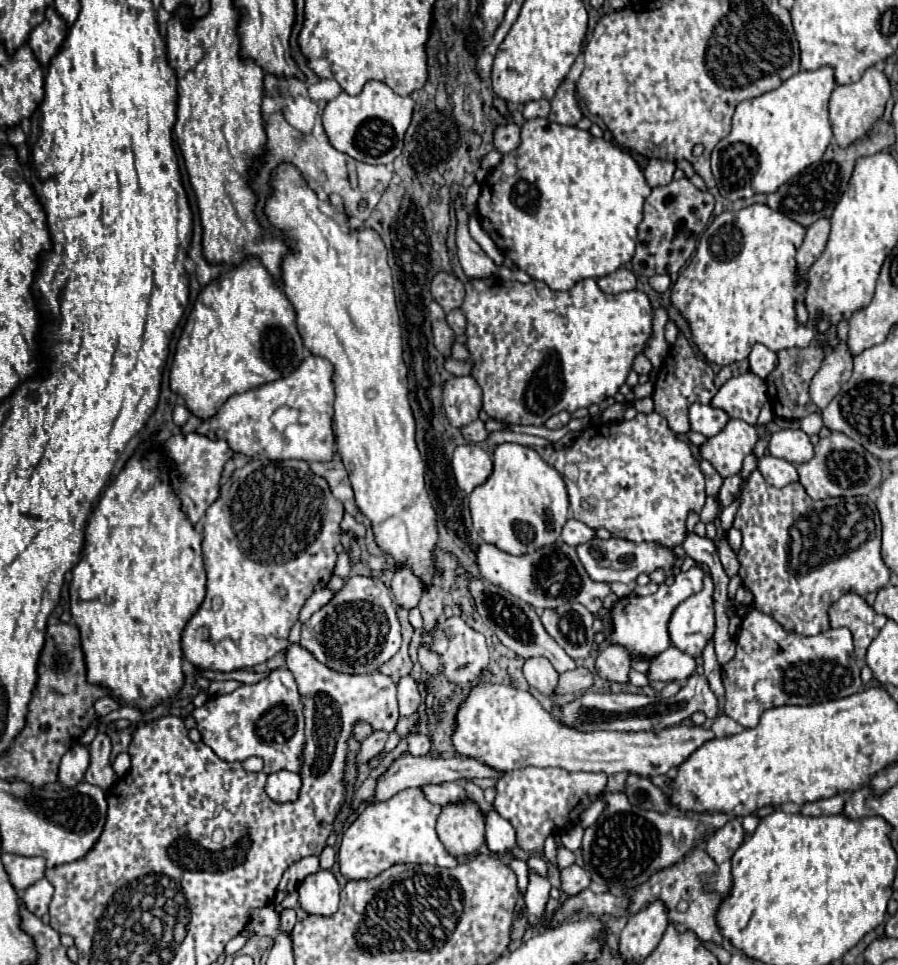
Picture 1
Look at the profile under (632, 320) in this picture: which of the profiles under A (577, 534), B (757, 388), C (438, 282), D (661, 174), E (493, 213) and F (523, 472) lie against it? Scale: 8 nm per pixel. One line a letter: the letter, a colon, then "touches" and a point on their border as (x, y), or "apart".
A: apart
B: apart
C: touches (464, 295)
D: apart
E: touches (562, 290)
F: apart

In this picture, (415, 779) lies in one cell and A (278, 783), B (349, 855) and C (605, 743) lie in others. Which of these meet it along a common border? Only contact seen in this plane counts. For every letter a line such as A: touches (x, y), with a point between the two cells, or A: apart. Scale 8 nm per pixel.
A: apart
B: touches (395, 793)
C: touches (481, 761)

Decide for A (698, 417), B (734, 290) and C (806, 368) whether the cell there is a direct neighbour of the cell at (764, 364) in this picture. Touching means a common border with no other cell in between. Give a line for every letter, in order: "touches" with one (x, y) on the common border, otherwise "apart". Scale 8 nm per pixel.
A: apart
B: touches (764, 345)
C: touches (775, 367)

